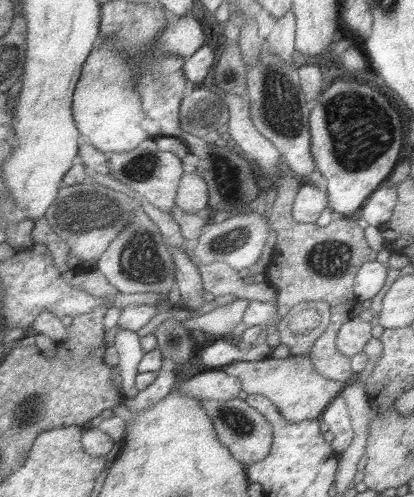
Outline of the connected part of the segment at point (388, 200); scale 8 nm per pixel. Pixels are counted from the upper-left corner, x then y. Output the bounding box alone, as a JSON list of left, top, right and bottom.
[357,184,397,228]

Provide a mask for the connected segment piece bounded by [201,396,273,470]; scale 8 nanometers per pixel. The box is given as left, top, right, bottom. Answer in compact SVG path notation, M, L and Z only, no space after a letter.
M237 396L231 402L209 402L209 400L201 400L207 416L211 416L213 426L215 426L215 434L217 440L229 450L229 454L233 454L235 460L239 460L245 470L253 464L259 464L259 460L265 460L265 456L269 456L269 450L273 446L273 426L269 424L269 420L265 420L263 414L259 414L255 408L251 408L243 396Z

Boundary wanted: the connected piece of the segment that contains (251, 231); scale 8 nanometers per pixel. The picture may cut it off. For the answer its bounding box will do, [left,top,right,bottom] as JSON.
[191,212,267,274]

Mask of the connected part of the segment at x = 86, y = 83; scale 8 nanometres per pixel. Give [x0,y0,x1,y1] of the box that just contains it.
[73,42,149,154]

